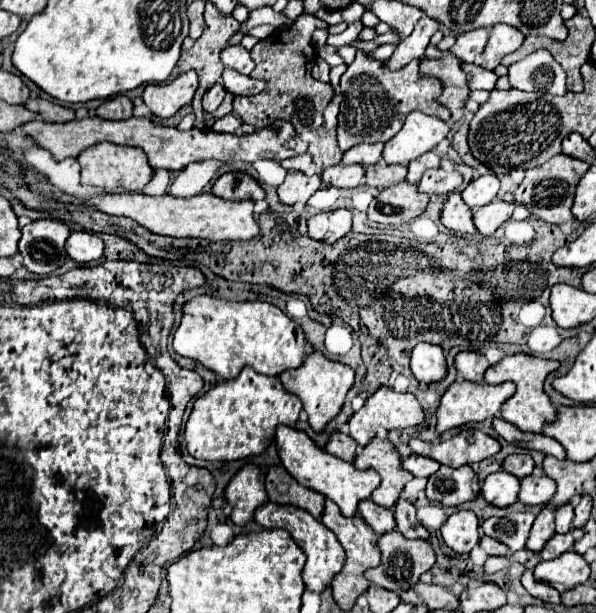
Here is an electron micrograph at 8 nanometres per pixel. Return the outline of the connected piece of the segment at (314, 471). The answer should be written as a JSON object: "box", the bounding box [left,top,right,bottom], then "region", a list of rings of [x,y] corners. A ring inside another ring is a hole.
{"box":[276,426,380,518],"region":[[[280,426],[276,430],[276,448],[278,456],[288,470],[288,474],[302,486],[320,492],[322,496],[330,498],[338,504],[342,516],[350,518],[358,514],[358,504],[362,500],[368,500],[372,492],[380,486],[380,478],[374,470],[358,470],[350,462],[342,462],[340,458],[334,458],[326,450],[320,450],[304,432],[294,430],[290,426]]]}

